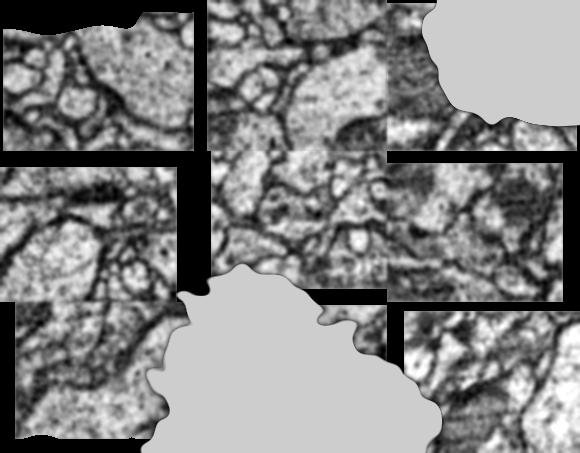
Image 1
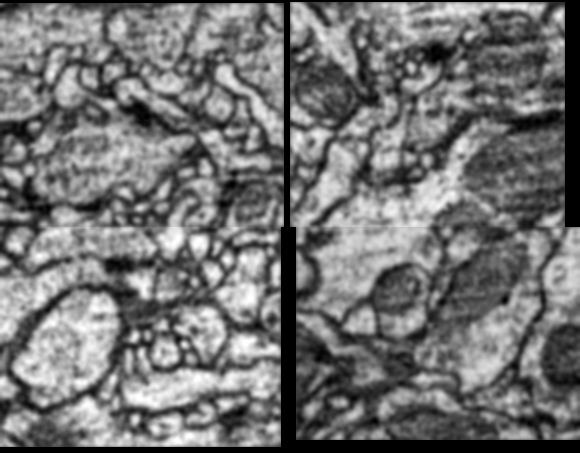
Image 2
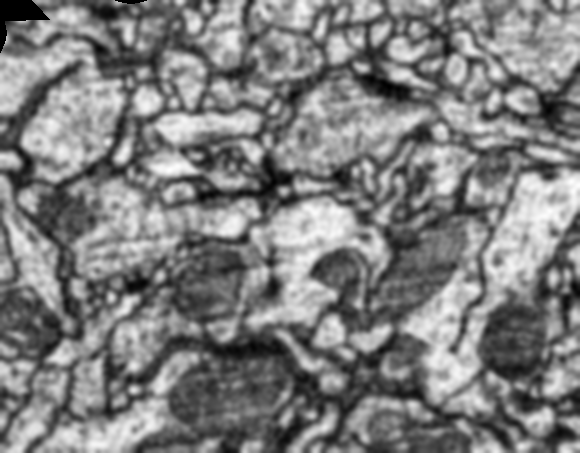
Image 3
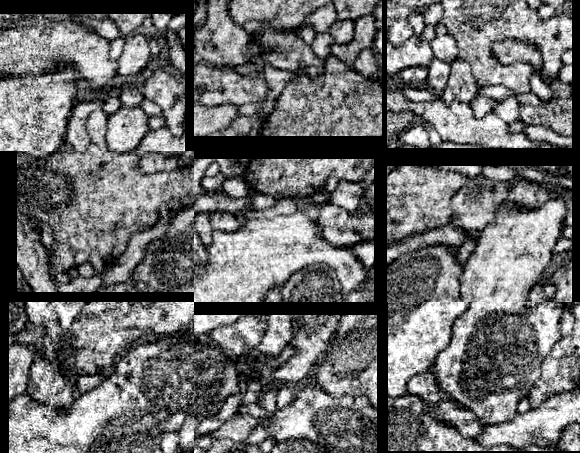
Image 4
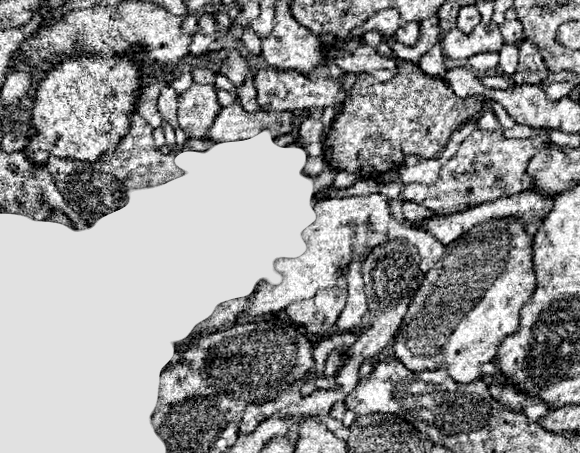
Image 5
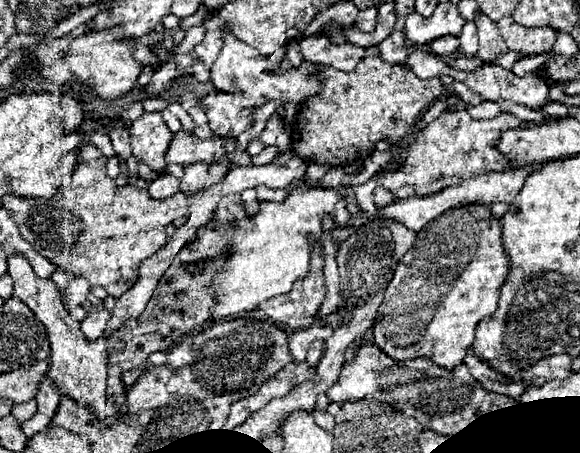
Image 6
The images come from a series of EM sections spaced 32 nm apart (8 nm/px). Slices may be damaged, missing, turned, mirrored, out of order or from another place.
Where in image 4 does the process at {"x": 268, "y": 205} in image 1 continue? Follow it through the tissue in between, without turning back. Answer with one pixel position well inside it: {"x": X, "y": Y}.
{"x": 284, "y": 50}

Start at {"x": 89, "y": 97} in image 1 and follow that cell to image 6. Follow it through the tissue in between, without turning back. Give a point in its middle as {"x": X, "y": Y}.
{"x": 469, "y": 39}

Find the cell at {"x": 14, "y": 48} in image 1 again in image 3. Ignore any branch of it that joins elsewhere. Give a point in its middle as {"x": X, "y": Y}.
{"x": 384, "y": 28}

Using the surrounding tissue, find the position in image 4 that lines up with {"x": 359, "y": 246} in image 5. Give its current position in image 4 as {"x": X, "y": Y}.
{"x": 279, "y": 269}

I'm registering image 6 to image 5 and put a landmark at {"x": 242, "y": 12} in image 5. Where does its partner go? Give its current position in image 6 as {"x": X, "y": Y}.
{"x": 187, "y": 37}

